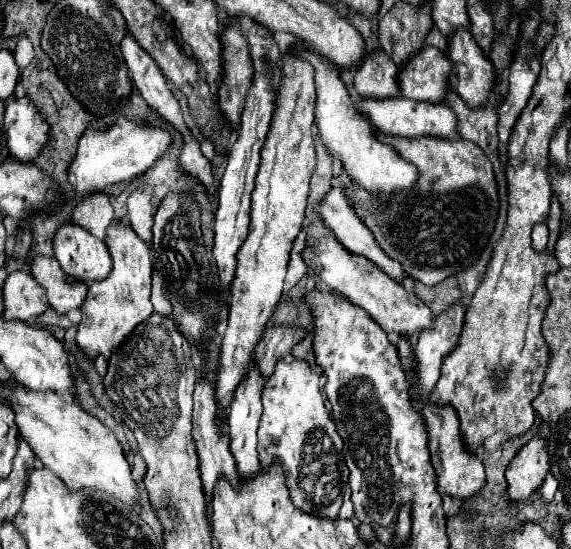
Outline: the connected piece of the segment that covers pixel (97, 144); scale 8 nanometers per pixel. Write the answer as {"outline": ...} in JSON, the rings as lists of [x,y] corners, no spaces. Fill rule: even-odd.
{"outline":[[[119,118],[117,124],[107,128],[105,132],[97,132],[89,128],[77,146],[77,156],[69,168],[69,182],[79,194],[103,192],[107,186],[117,182],[129,182],[135,176],[143,174],[169,146],[171,136],[167,130],[135,124],[133,120]]]}

